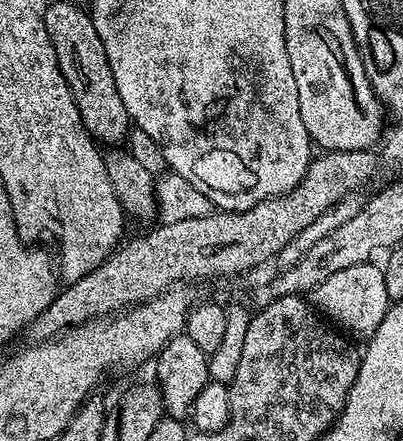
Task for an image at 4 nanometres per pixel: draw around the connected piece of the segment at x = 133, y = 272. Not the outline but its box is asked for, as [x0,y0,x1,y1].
[26,150,380,343]

